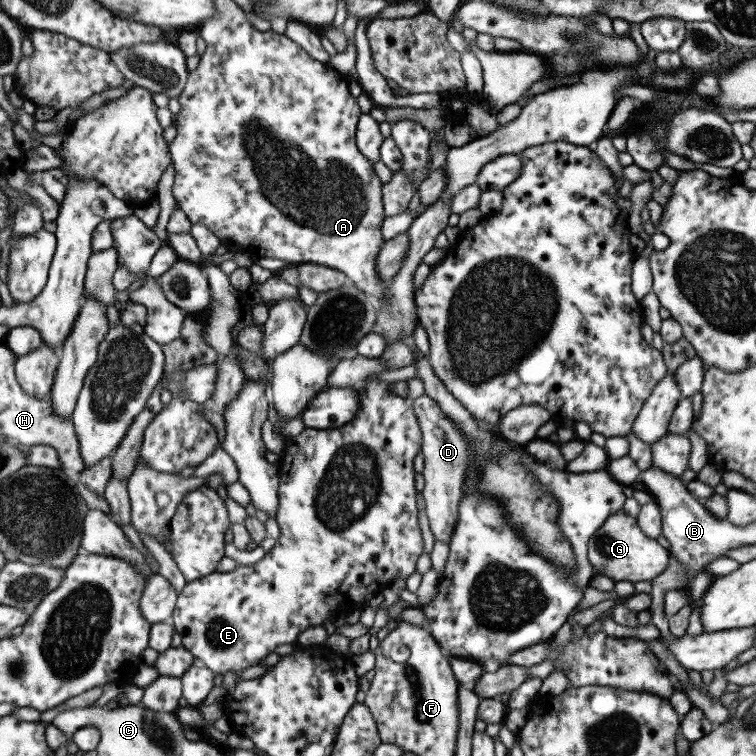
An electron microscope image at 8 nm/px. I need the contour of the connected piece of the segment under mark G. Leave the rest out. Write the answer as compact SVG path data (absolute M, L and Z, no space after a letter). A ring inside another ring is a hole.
M622 510L611 514L587 542L587 561L591 563L596 574L610 577L614 583L617 581L651 581L660 576L669 562L667 549L659 545L653 538L647 537L636 524L633 516L628 516Z

